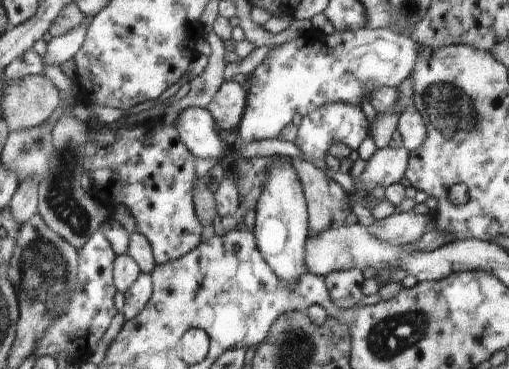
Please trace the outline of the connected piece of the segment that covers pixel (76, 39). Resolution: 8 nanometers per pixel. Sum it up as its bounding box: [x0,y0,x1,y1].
[44,17,94,66]

